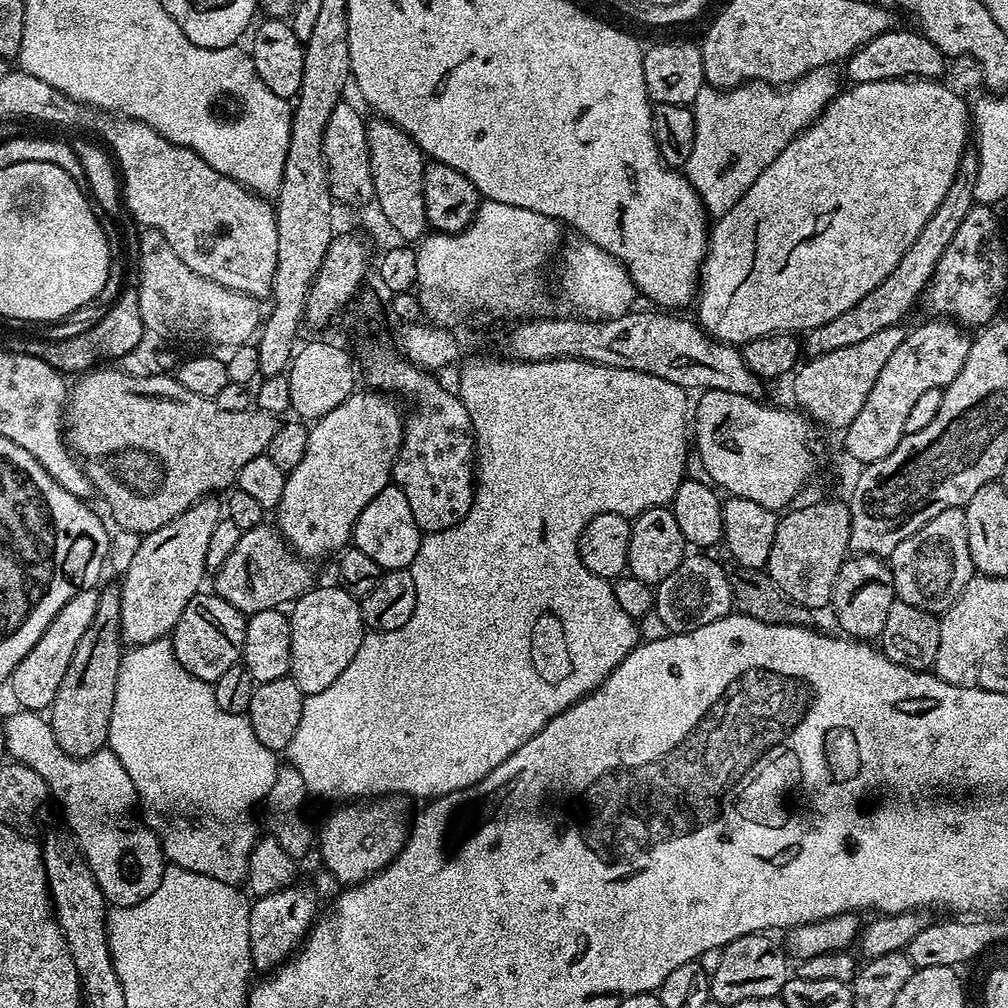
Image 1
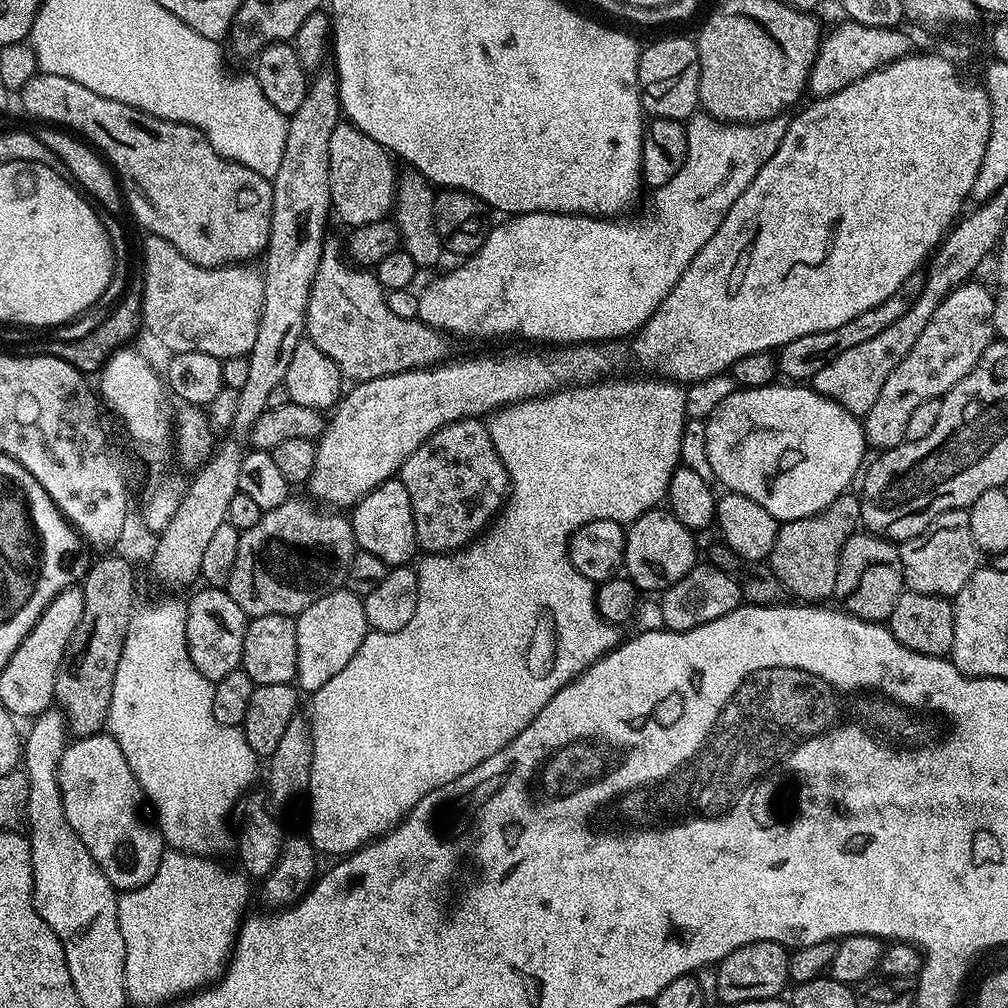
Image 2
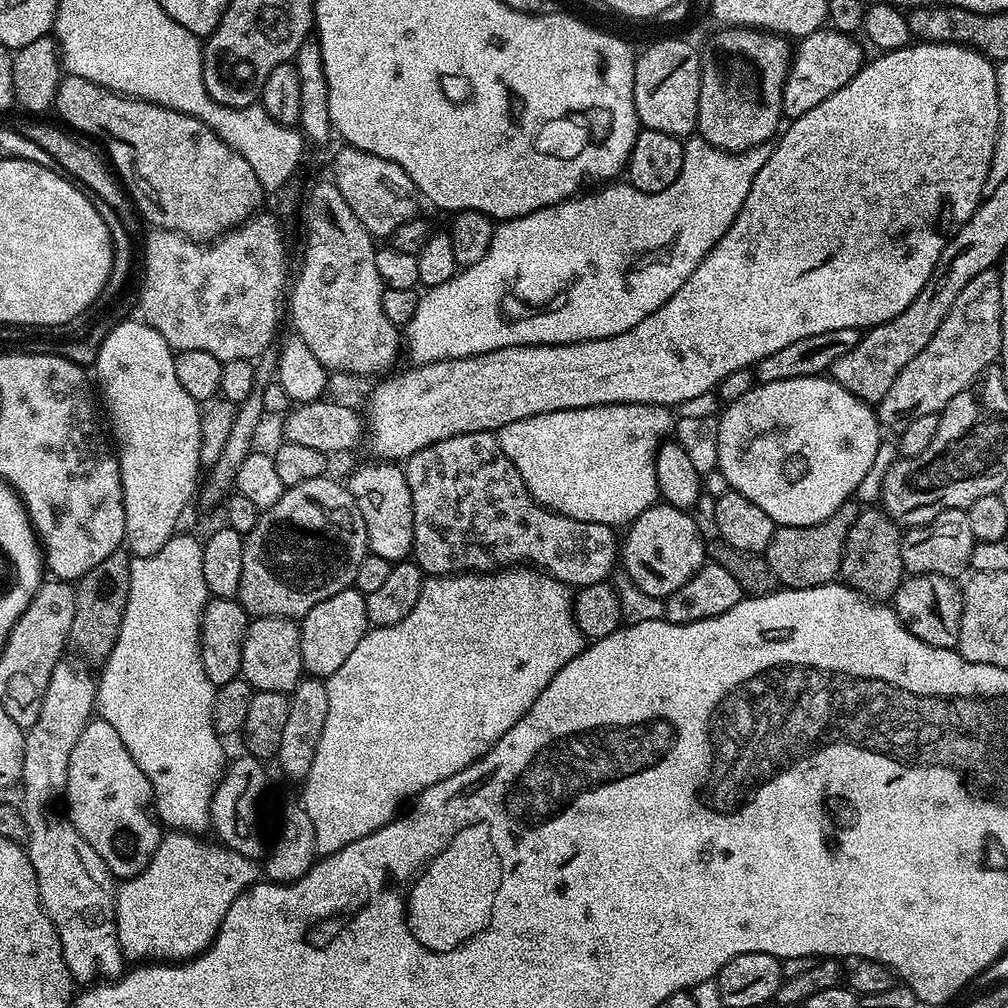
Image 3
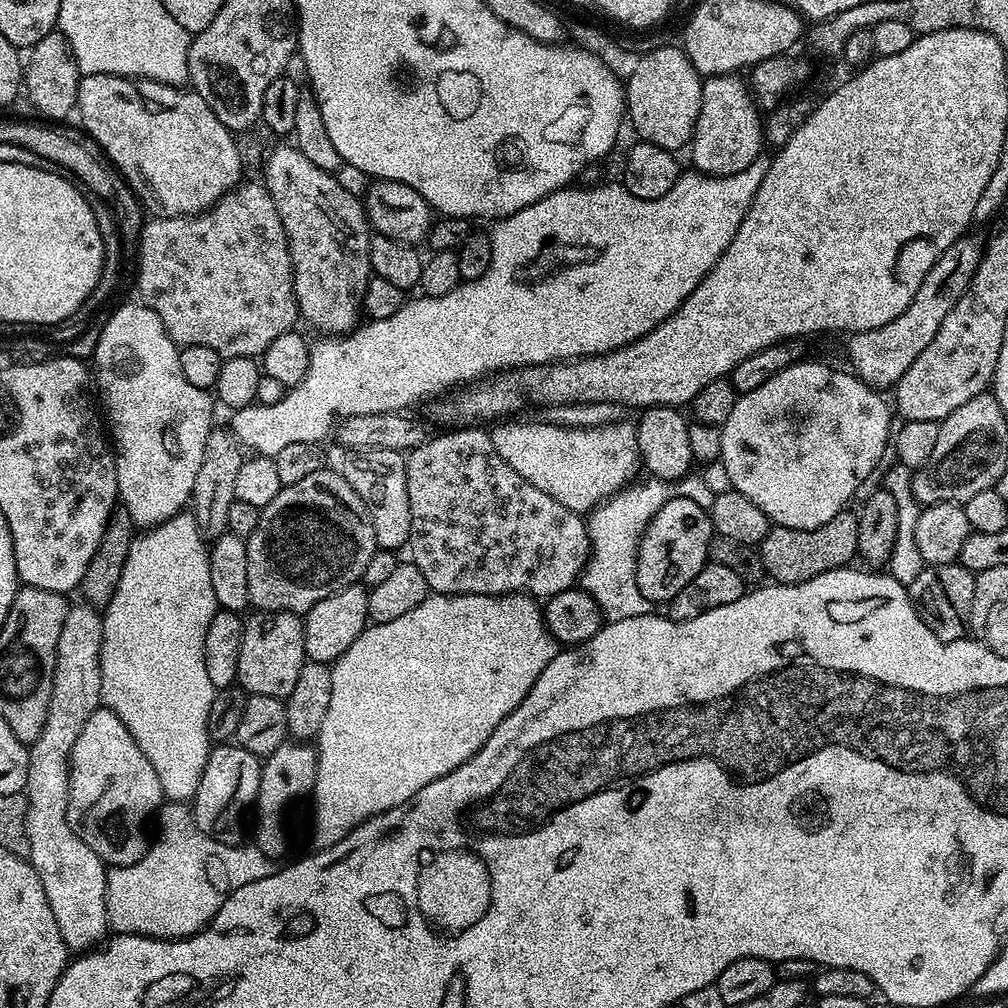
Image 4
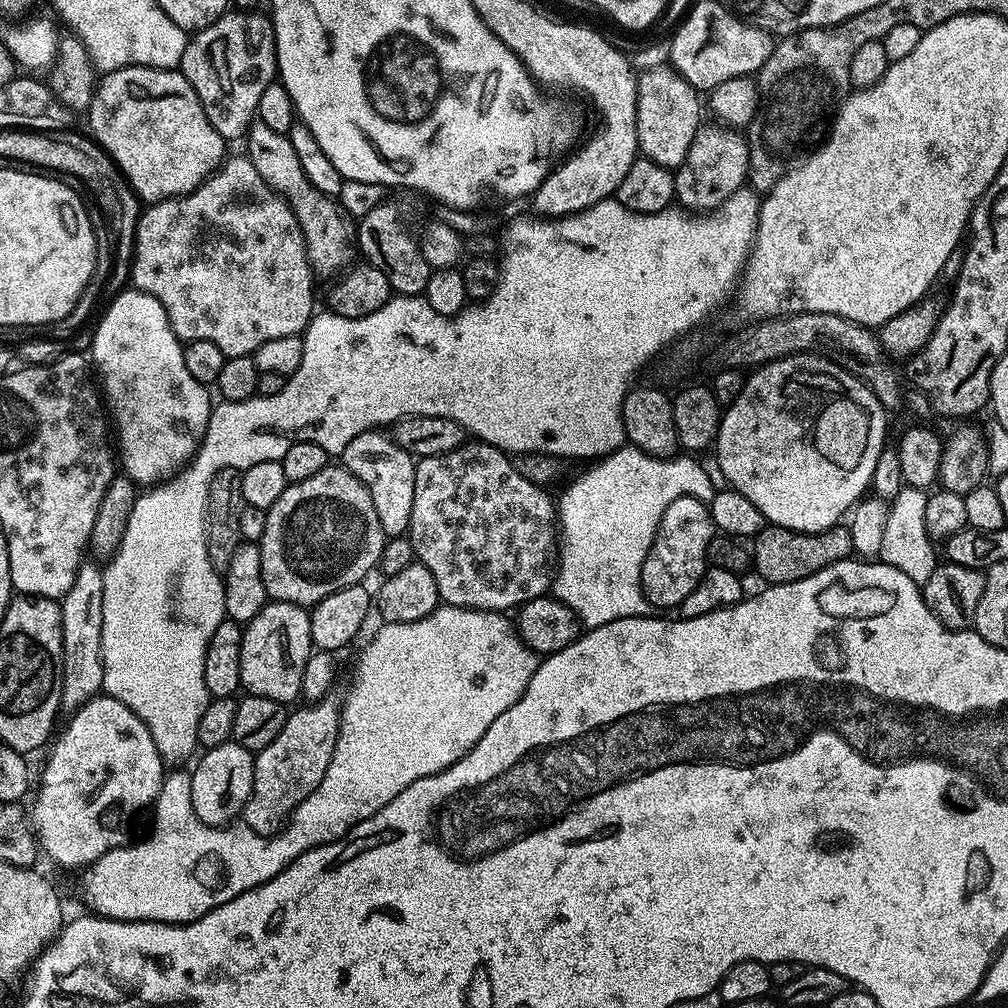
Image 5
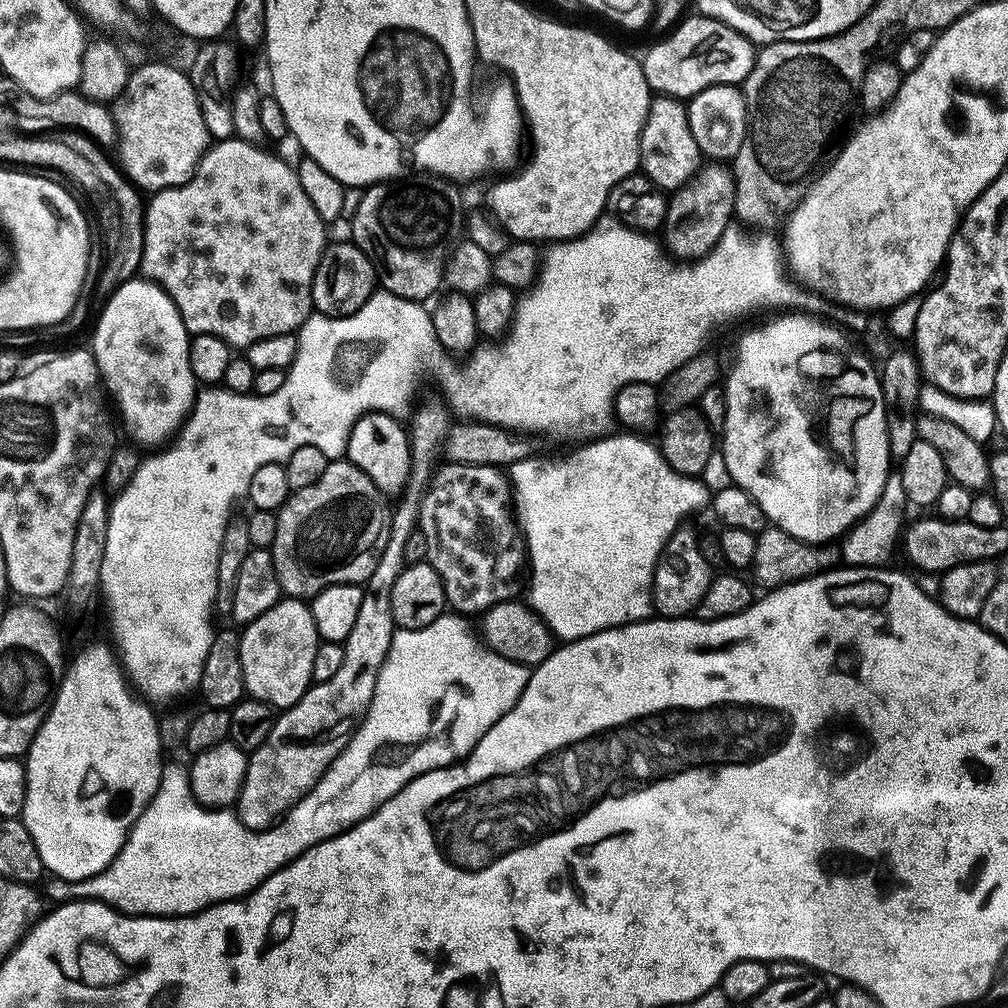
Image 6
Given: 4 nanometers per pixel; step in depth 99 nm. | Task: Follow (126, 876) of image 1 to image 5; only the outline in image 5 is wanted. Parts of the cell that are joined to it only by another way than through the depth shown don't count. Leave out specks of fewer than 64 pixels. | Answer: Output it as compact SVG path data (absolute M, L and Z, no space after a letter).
M97 694L92 699L81 704L79 708L71 713L72 716L68 720L68 725L64 729L59 729L58 735L55 737L54 743L51 745L52 753L48 756L48 761L44 764L44 773L40 776L41 788L36 792L36 801L33 802L32 808L30 804L30 823L36 833L38 848L41 853L44 852L56 864L61 864L64 868L80 868L93 864L102 854L106 854L115 848L124 847L129 839L128 827L132 824L132 819L143 810L144 807L151 805L155 801L156 795L160 792L160 787L164 785L164 777L166 775L166 765L164 759L158 754L158 746L154 746L154 738L150 738L150 730L146 726L146 722L142 722L142 718L138 718L134 714L134 710L130 710L130 706L126 706L122 702L115 700L113 696L107 694Z

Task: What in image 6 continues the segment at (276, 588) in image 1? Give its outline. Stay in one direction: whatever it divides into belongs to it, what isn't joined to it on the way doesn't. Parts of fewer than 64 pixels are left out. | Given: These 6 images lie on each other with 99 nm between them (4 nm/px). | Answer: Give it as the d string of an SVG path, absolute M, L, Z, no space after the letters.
M347 458L329 462L322 470L322 478L314 486L297 488L288 501L276 512L278 530L270 549L274 562L274 574L278 574L281 593L288 598L311 598L322 590L339 584L363 585L374 574L378 558L388 545L392 529L393 509L389 501L370 482L370 478Z

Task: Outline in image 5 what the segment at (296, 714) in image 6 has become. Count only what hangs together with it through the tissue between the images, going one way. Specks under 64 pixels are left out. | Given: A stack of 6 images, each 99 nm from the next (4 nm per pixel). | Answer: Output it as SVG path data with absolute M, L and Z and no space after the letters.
M325 698L303 706L305 708L297 712L289 711L278 738L255 753L252 797L244 807L242 824L257 837L271 838L281 831L296 807L322 782L330 766L340 733L341 705L337 701L335 704L332 698Z

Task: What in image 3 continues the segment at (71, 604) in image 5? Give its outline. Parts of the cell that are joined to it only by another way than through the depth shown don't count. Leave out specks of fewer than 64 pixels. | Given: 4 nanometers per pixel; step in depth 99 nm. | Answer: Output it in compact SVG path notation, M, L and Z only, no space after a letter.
M62 658L50 674L50 686L42 698L42 710L38 722L34 722L24 733L24 757L19 783L24 798L24 821L28 831L26 851L34 866L34 874L40 891L40 904L50 922L56 927L58 938L62 942L62 954L70 970L73 981L80 986L92 986L97 982L112 982L125 971L126 957L120 950L118 930L116 929L116 889L112 871L102 862L102 858L78 834L78 830L62 811L62 801L68 790L68 771L70 754L74 754L74 745L82 738L89 720L94 716L97 681L91 676L79 659Z

